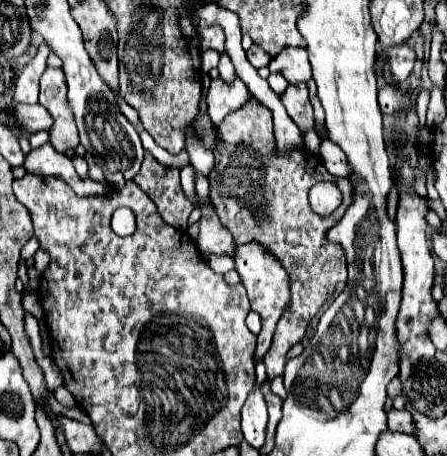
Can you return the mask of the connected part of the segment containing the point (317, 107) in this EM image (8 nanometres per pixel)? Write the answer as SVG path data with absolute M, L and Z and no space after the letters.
M313 79L307 82L307 87L309 90L309 99L314 109L315 125L317 128L321 128L321 126L324 126L325 123L325 114L317 97L317 87Z

